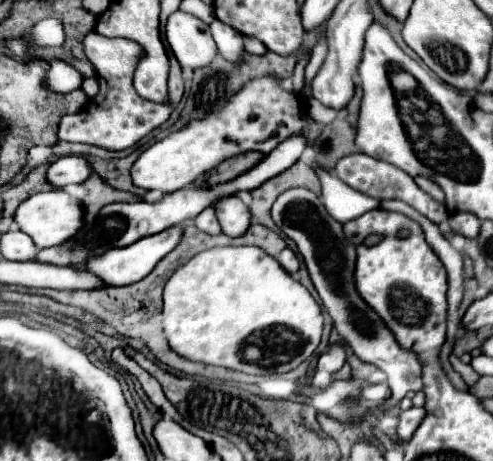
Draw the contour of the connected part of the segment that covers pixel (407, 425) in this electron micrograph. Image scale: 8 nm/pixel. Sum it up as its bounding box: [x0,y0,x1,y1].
[398,408,426,442]

